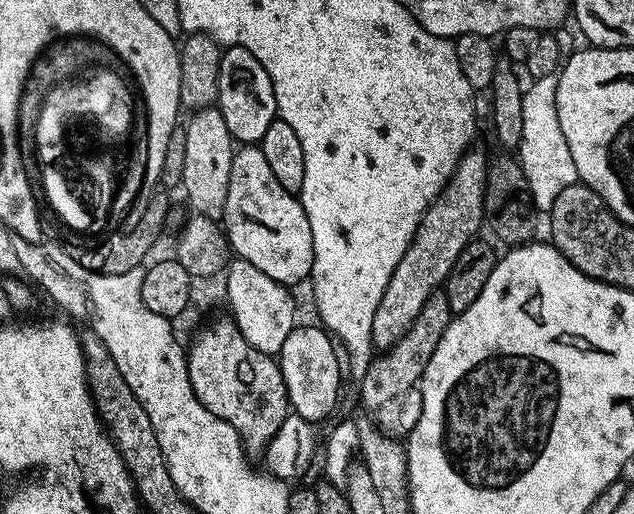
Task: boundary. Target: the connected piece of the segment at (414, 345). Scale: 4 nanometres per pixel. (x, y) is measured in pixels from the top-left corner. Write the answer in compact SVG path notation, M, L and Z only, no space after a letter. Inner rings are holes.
M444 293L432 294L430 300L422 304L422 312L418 312L414 324L410 324L410 328L389 350L377 353L368 366L366 376L359 379L360 398L368 409L365 410L367 417L397 440L403 439L414 428L414 424L418 424L419 405L415 401L408 402L408 397L411 394L413 397L414 391L425 377L424 369L431 364L435 354L437 357L444 333L453 317Z

